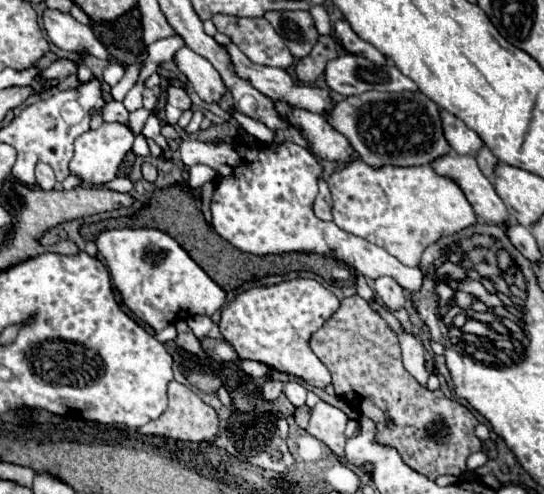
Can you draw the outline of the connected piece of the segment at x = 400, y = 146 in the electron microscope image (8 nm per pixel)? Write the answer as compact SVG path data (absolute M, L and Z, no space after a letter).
M365 91L337 103L327 121L343 133L361 159L373 167L381 165L427 165L433 159L451 151L441 131L439 107L421 91L411 93L381 93Z

